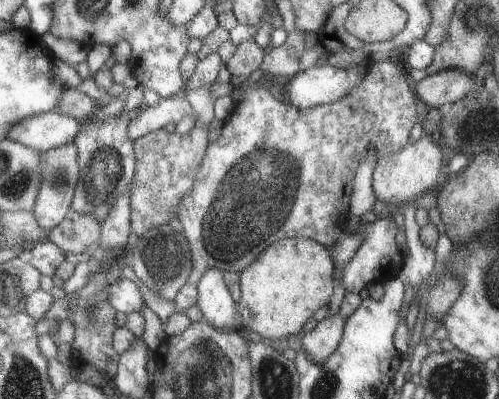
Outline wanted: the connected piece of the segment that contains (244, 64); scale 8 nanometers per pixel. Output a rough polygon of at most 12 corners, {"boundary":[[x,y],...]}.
{"boundary":[[254,37],[239,43],[224,62],[225,76],[241,83],[258,70],[264,54]]}

